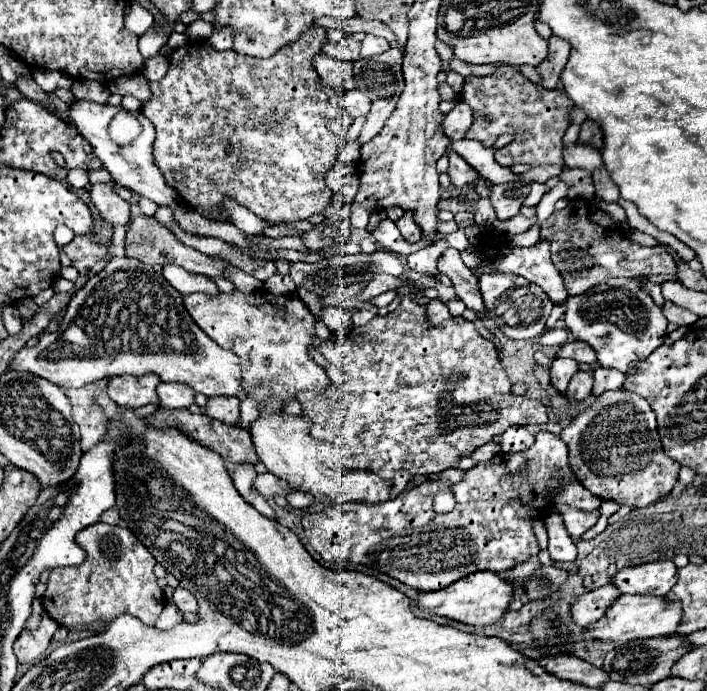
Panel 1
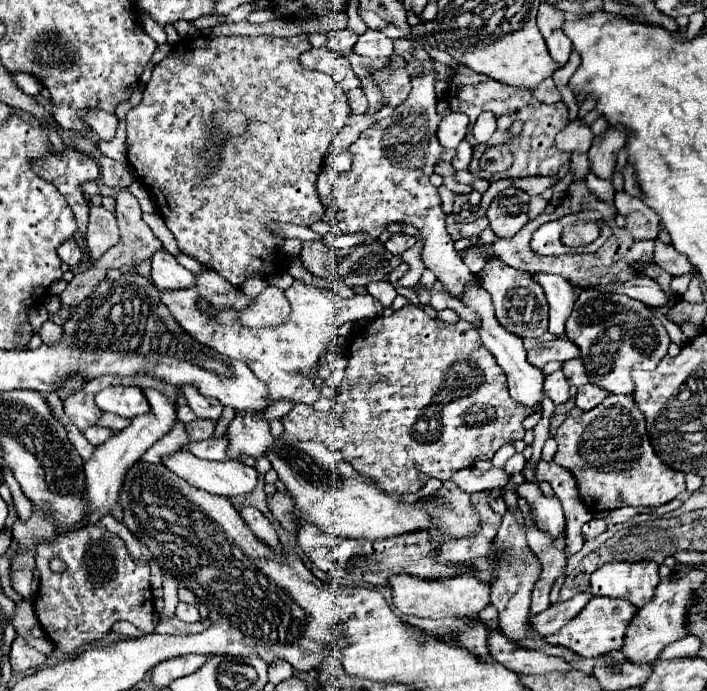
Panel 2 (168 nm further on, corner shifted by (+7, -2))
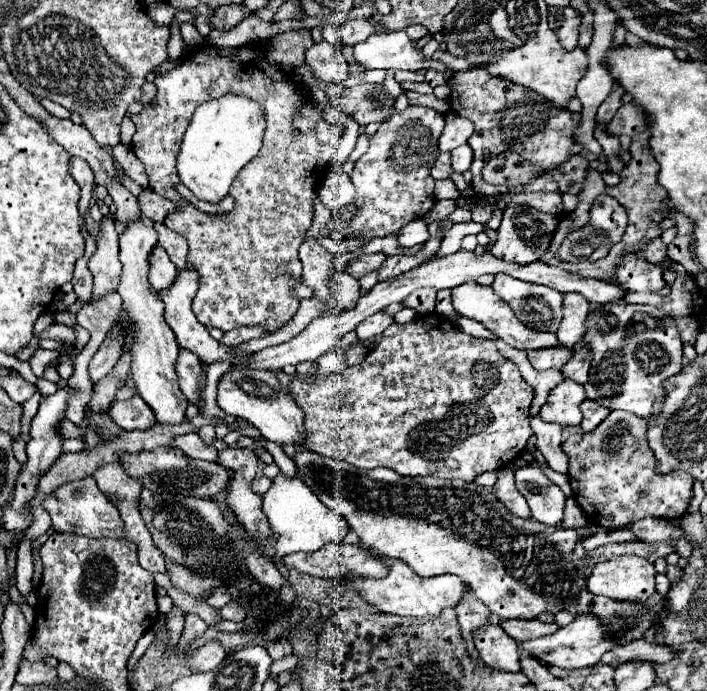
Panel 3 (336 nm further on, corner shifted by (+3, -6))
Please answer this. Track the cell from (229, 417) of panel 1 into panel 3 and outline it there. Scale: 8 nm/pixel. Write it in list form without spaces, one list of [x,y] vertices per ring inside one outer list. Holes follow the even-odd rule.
[[[181,348],[179,356],[177,356],[177,380],[179,380],[179,388],[183,390],[187,400],[193,404],[197,404],[197,400],[199,400],[199,396],[197,396],[199,374],[201,374],[201,362],[197,360],[197,356],[193,356],[193,352]]]

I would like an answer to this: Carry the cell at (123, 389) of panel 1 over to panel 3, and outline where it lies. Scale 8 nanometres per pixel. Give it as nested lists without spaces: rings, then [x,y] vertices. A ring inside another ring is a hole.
[[[137,394],[127,402],[115,402],[109,410],[109,416],[123,430],[149,430],[157,422],[153,410]]]

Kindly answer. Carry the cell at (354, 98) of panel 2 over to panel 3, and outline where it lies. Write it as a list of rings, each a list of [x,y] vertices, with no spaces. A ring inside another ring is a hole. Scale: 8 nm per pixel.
[[[369,82],[343,88],[339,98],[329,100],[331,106],[335,106],[335,102],[337,108],[341,108],[347,116],[353,116],[353,120],[359,126],[381,122],[393,110],[393,100],[383,88],[383,84],[369,84]]]

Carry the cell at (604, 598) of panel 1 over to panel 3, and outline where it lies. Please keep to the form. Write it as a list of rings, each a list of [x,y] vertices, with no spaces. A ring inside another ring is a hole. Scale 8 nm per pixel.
[[[501,620],[499,626],[517,642],[541,638],[541,636],[553,634],[559,628],[555,622],[553,624],[543,624],[539,620]]]

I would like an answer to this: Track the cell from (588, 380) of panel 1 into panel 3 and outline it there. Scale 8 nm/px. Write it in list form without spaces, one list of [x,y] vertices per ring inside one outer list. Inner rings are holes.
[[[579,342],[573,350],[571,360],[563,366],[563,376],[569,380],[575,380],[579,384],[585,384],[589,378],[589,368],[591,368],[591,352],[587,348],[587,344]]]

